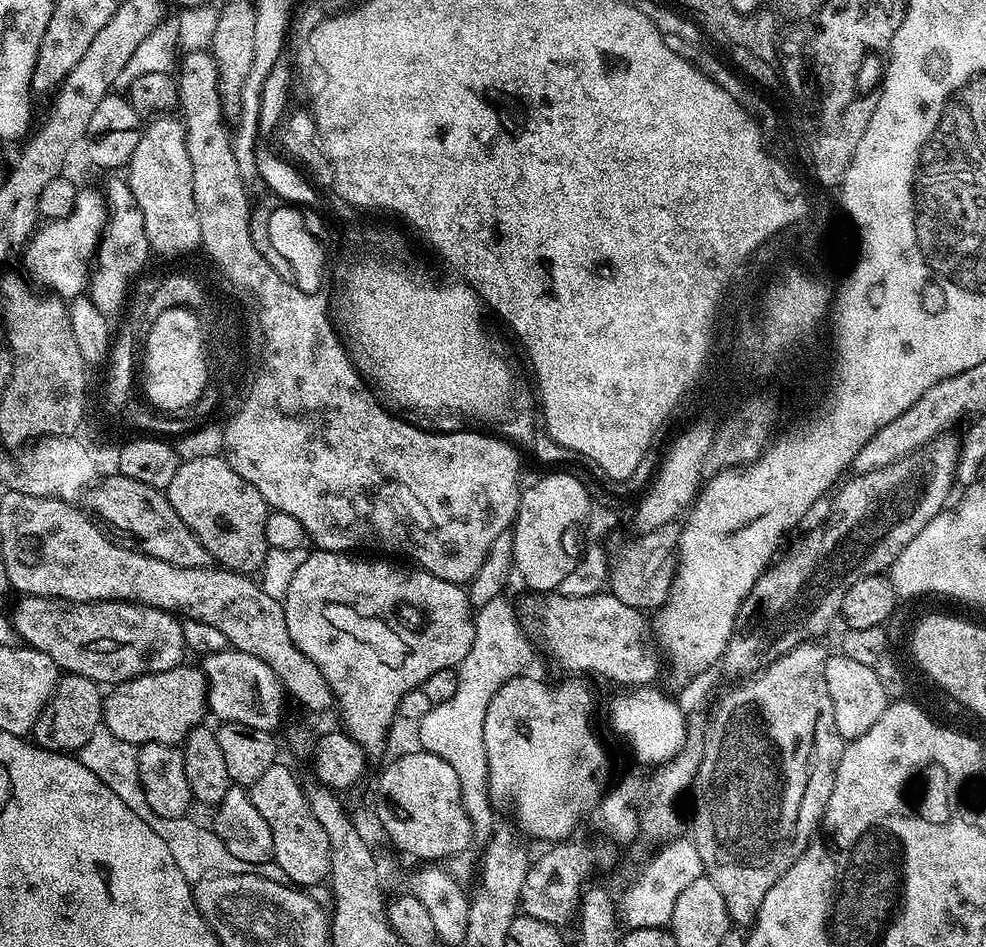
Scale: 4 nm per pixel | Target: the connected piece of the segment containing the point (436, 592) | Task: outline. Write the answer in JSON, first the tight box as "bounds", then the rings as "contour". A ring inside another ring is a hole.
{"bounds":[282,550,476,758],"contour":[[[323,550],[309,551],[304,557],[302,566],[298,566],[298,570],[294,570],[282,603],[286,614],[286,630],[290,630],[290,638],[294,642],[294,646],[298,646],[298,650],[302,650],[302,654],[306,654],[306,658],[310,658],[310,662],[314,662],[314,666],[318,666],[318,670],[322,670],[322,676],[326,678],[332,691],[335,707],[337,709],[340,707],[340,720],[344,723],[341,724],[343,731],[347,732],[350,738],[354,738],[354,742],[358,742],[358,746],[362,746],[362,750],[367,756],[376,758],[388,740],[388,731],[391,730],[392,723],[398,720],[402,698],[406,698],[406,694],[415,692],[423,686],[426,678],[430,678],[430,674],[434,674],[437,670],[456,668],[466,658],[466,654],[470,654],[476,622],[472,602],[468,599],[467,591],[461,585],[451,584],[448,580],[438,578],[433,572],[423,570],[407,572],[404,568],[391,568],[388,564],[371,564],[368,560],[355,560],[352,556],[355,555]]]}

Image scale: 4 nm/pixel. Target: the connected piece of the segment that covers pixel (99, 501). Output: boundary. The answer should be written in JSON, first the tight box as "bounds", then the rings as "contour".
{"bounds":[92,474,213,568],"contour":[[[113,474],[108,480],[101,479],[99,486],[100,489],[92,496],[93,510],[112,520],[133,524],[140,531],[139,551],[154,558],[162,558],[162,562],[170,562],[179,568],[206,568],[213,563],[211,554],[188,529],[186,522],[178,518],[174,506],[170,506],[167,495],[161,489],[134,482],[134,478],[119,474]]]}

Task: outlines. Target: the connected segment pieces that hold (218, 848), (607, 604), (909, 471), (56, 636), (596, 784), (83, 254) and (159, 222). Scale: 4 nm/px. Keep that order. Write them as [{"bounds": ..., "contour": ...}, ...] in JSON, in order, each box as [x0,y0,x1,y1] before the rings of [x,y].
[{"bounds":[78,726,289,883],"contour":[[[101,726],[94,730],[94,734],[90,734],[90,742],[80,748],[78,759],[86,766],[86,770],[90,770],[90,774],[95,774],[99,780],[106,782],[106,786],[110,786],[110,790],[114,790],[114,794],[118,794],[118,798],[122,798],[122,802],[126,802],[126,806],[130,806],[130,810],[134,810],[134,814],[138,814],[138,818],[142,818],[142,822],[146,822],[146,826],[150,826],[150,830],[154,830],[154,834],[162,838],[162,842],[166,842],[174,862],[178,862],[178,870],[182,870],[189,882],[222,874],[254,874],[270,878],[270,882],[289,883],[286,870],[282,870],[282,866],[278,866],[271,859],[262,861],[260,865],[251,865],[234,858],[223,845],[222,838],[211,827],[203,828],[202,825],[195,824],[192,818],[162,818],[162,814],[154,814],[154,810],[150,810],[146,802],[146,794],[138,778],[136,750],[137,745],[122,742],[122,738],[114,738],[108,728]]]},{"bounds":[522,590,662,686],"contour":[[[608,590],[590,597],[536,594],[531,598],[533,600],[525,602],[524,612],[522,608],[523,619],[529,629],[536,628],[545,650],[568,674],[593,672],[620,684],[616,686],[651,685],[655,681],[662,656],[654,643],[649,617],[647,620],[641,609],[618,602],[618,598]]]},{"bounds":[722,432,961,678],"contour":[[[943,432],[908,456],[894,461],[892,465],[870,473],[853,475],[852,480],[845,479],[839,485],[832,513],[824,529],[810,533],[797,548],[789,550],[788,557],[781,564],[778,562],[769,567],[742,602],[740,612],[736,615],[738,627],[722,657],[726,675],[747,678],[753,672],[760,672],[770,666],[779,656],[786,655],[800,644],[820,638],[831,626],[832,619],[835,621],[839,617],[842,598],[846,598],[846,590],[850,590],[854,582],[863,576],[875,576],[891,569],[900,551],[949,503],[952,484],[957,483],[956,467],[961,442],[959,435],[952,435],[956,434]]]},{"bounds":[10,595,185,686],"contour":[[[21,595],[19,599],[10,611],[19,639],[54,658],[57,668],[65,673],[85,676],[101,686],[115,686],[147,672],[165,672],[185,663],[183,623],[171,612],[110,600],[79,604],[51,596]]]},{"bounds":[484,678,608,842],"contour":[[[537,678],[533,684],[515,684],[513,680],[507,680],[504,685],[490,698],[486,706],[486,726],[484,727],[484,741],[486,742],[486,758],[490,766],[490,794],[492,803],[497,809],[509,808],[512,811],[511,819],[520,820],[519,827],[529,832],[536,840],[548,840],[544,842],[564,842],[576,828],[576,823],[595,809],[602,799],[602,787],[600,788],[600,776],[608,772],[608,756],[604,753],[604,748],[600,745],[598,737],[592,733],[592,692],[584,684],[579,684],[579,679],[568,678],[565,684],[560,684],[555,688],[552,684],[547,684],[543,678]]]},{"bounds":[23,187,108,302],"contour":[[[81,187],[76,193],[74,210],[66,214],[66,218],[49,220],[41,223],[36,231],[32,233],[30,239],[23,245],[24,269],[23,275],[37,289],[47,290],[55,294],[65,302],[71,302],[85,291],[84,286],[90,282],[90,265],[96,255],[96,249],[100,246],[100,238],[104,235],[104,226],[108,222],[108,206],[99,191],[92,188]]]},{"bounds":[126,114,201,256],"contour":[[[160,114],[149,120],[152,121],[143,125],[138,147],[127,162],[126,179],[138,202],[138,210],[142,210],[142,222],[146,222],[149,249],[164,256],[180,256],[183,252],[192,252],[201,247],[198,210],[194,206],[194,170],[190,166],[186,133],[183,123],[175,115]]]}]

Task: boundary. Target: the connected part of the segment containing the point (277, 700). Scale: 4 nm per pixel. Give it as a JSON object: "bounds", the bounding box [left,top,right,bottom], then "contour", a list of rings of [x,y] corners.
{"bounds":[202,650,286,733],"contour":[[[227,650],[203,657],[202,671],[208,683],[208,712],[225,724],[254,726],[270,733],[280,724],[280,707],[286,701],[284,683],[254,654]]]}

